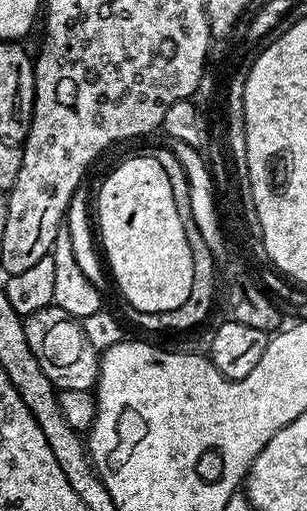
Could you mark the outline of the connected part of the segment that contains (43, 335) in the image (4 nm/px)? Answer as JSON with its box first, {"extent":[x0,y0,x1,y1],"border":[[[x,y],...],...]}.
{"extent":[24,305,100,391],"border":[[[50,305],[27,315],[24,327],[30,352],[34,352],[42,372],[46,372],[57,391],[92,390],[95,387],[96,378],[100,374],[100,354],[90,344],[81,319],[70,316],[70,312],[62,312],[62,308]]]}

